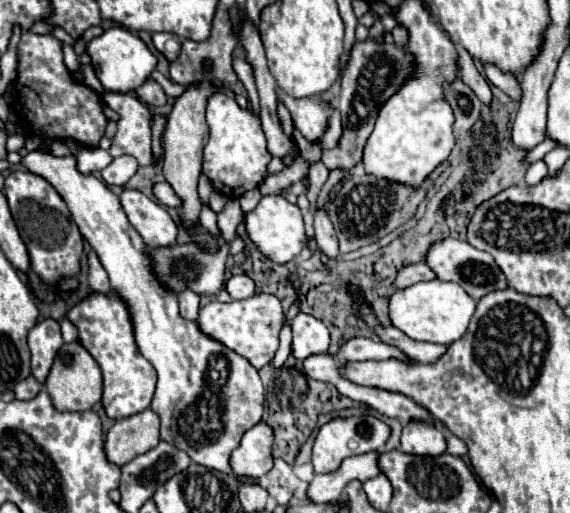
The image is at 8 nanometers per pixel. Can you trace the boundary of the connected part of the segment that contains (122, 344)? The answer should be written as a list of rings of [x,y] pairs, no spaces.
[[[111,292],[109,296],[91,294],[87,300],[81,300],[73,306],[67,318],[79,328],[79,340],[89,350],[89,354],[97,360],[103,372],[103,408],[111,420],[121,420],[143,412],[149,408],[157,374],[151,362],[147,362],[135,344],[133,326],[127,306]]]

